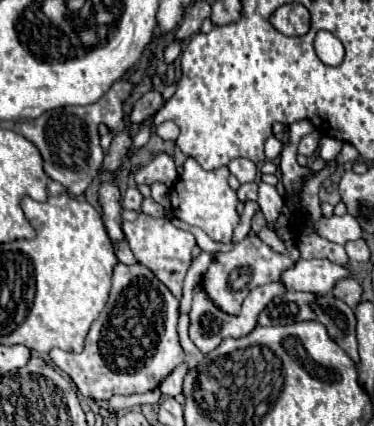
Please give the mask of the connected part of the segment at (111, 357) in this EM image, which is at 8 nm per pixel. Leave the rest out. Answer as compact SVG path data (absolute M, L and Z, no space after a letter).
M118 263L114 267L112 277L112 291L106 307L102 309L100 317L92 323L84 351L79 354L52 349L48 355L60 367L64 373L70 375L70 379L76 383L78 391L84 397L90 397L94 401L108 401L112 395L130 395L130 393L146 393L160 385L160 381L170 375L170 371L184 361L184 351L178 343L178 299L168 291L164 283L160 283L154 273L142 265L124 265Z

